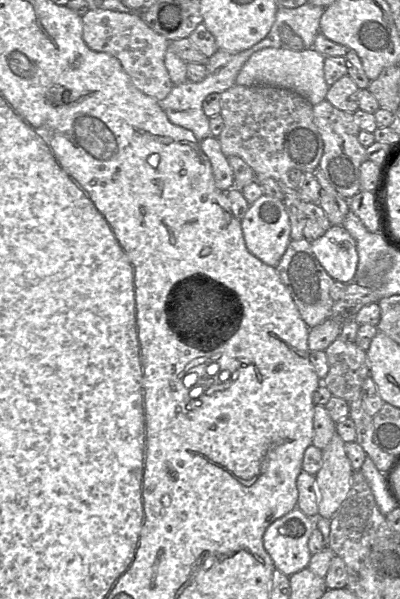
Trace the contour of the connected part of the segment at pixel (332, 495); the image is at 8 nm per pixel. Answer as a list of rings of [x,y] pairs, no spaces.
[[[335,432],[323,449],[322,467],[315,476],[319,494],[319,517],[330,520],[346,500],[353,468],[345,452],[345,442]]]

